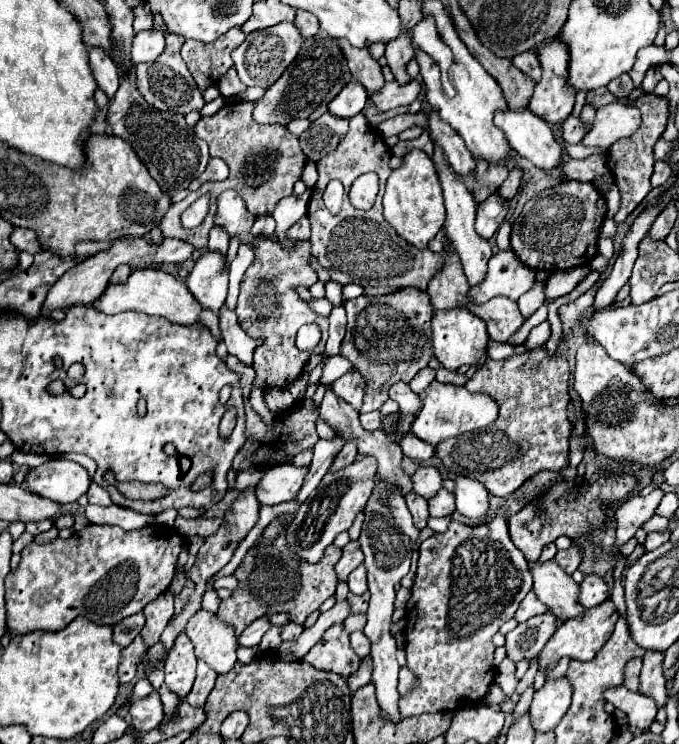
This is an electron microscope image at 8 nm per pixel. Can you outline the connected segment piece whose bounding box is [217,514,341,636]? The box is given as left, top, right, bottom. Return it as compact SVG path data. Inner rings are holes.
M283 514L281 520L285 522L281 534L271 540L271 542L257 542L255 546L249 548L245 554L243 562L235 570L235 578L239 580L239 586L233 590L233 594L221 602L217 616L235 626L237 636L257 618L273 612L285 612L289 614L289 622L303 624L305 618L317 610L329 596L335 594L337 586L337 574L335 574L335 564L341 558L341 548L335 544L327 546L323 558L317 564L309 564L301 560L299 556L293 556L293 552L287 546L285 532L293 520L293 514ZM267 598L267 602L263 602Z

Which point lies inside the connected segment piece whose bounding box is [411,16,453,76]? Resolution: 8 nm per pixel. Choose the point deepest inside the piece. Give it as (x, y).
(425, 36)

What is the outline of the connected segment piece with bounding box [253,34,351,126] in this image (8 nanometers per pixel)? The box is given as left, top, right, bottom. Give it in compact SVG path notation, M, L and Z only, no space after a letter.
M325 34L307 38L297 54L297 60L283 72L283 76L265 90L263 98L255 102L253 118L259 124L281 124L287 126L295 118L309 118L315 108L329 104L345 84L349 84L351 72L347 60L341 54L337 42Z

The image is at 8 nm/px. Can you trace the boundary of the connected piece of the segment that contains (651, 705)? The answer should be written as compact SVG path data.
M625 686L609 688L605 690L605 698L617 708L623 710L629 716L629 724L635 728L649 728L655 722L657 716L657 704L651 696L641 696L629 692Z

